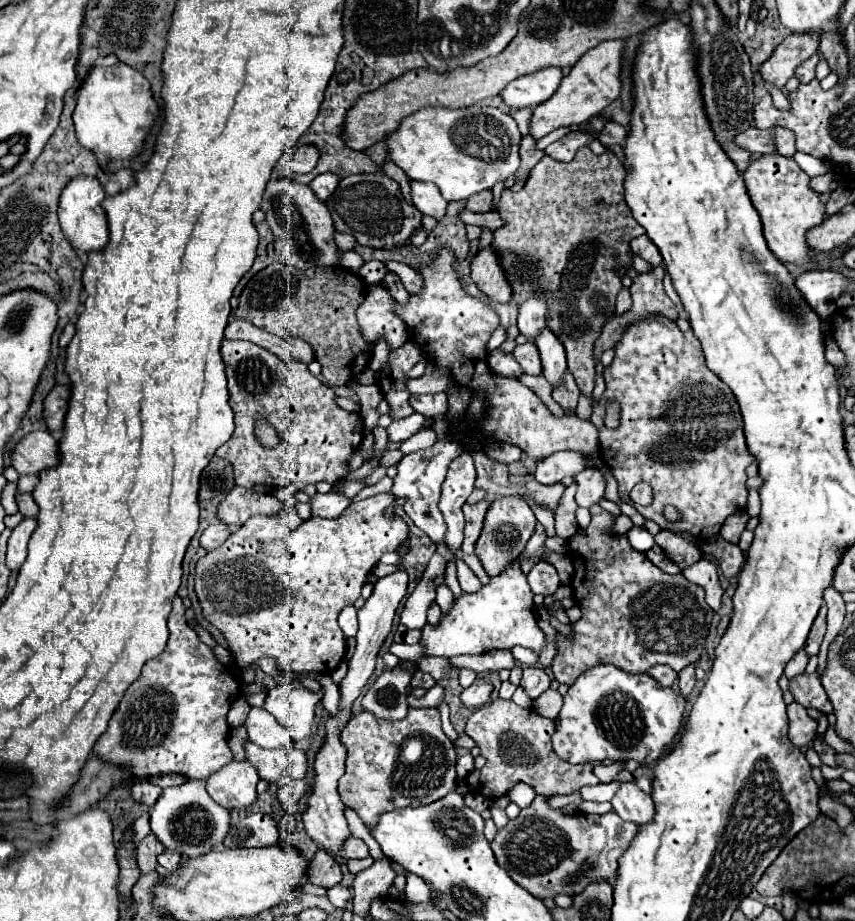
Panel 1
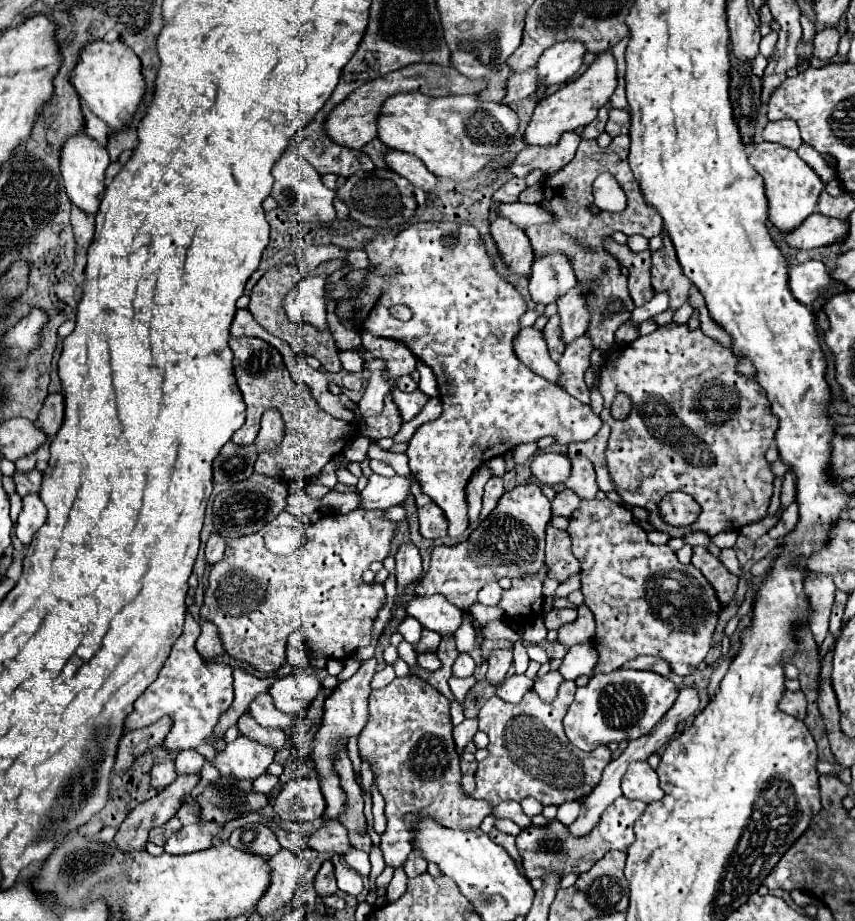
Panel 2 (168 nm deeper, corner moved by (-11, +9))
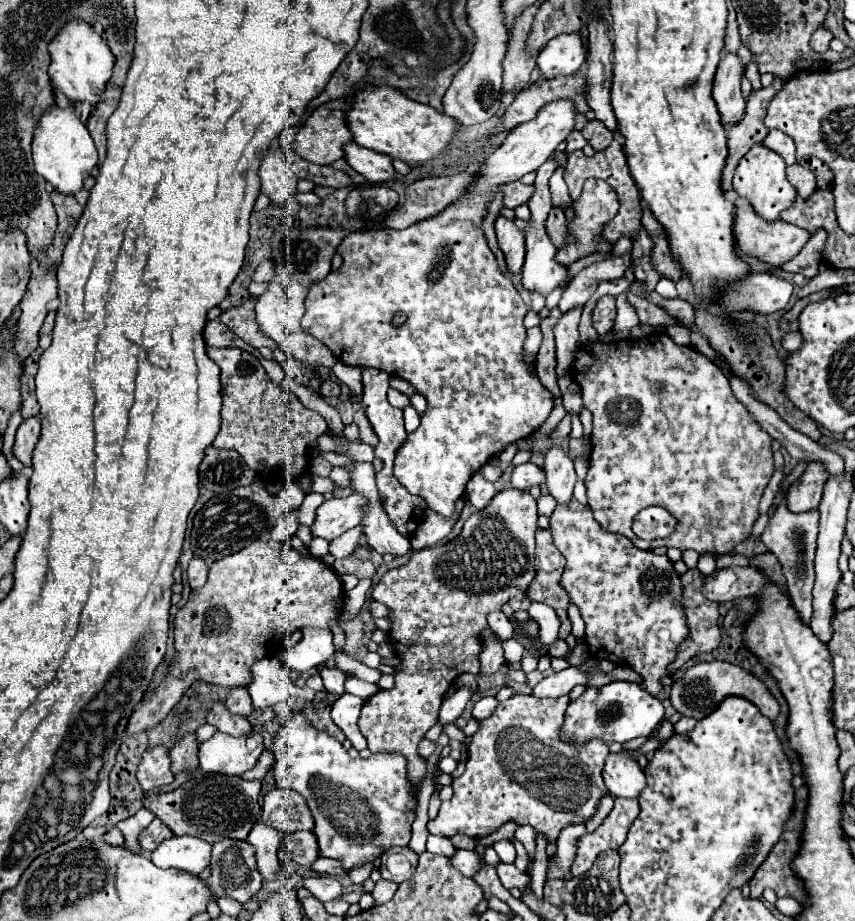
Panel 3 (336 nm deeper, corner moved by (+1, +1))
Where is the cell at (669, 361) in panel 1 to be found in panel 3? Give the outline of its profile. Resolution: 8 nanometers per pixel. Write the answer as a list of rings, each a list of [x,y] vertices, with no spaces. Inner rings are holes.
[[[658,333],[658,335],[650,335],[650,337],[642,337],[642,339],[622,339],[616,343],[596,341],[596,343],[584,343],[574,353],[570,375],[574,375],[574,381],[580,387],[584,407],[592,413],[592,437],[590,437],[592,453],[590,453],[590,467],[588,467],[588,475],[586,475],[586,497],[588,497],[588,505],[594,513],[594,519],[600,523],[600,527],[604,531],[620,533],[620,535],[628,537],[638,549],[676,547],[680,551],[694,549],[700,555],[710,553],[714,557],[730,553],[742,539],[746,539],[750,535],[752,525],[758,519],[758,503],[760,503],[762,491],[774,473],[774,461],[772,461],[772,449],[770,449],[772,437],[768,433],[764,433],[764,429],[760,429],[760,425],[754,421],[754,417],[748,413],[748,409],[734,397],[726,375],[708,357],[696,353],[692,347],[676,345],[666,333]],[[650,505],[664,507],[668,513],[672,513],[678,519],[678,527],[666,539],[642,541],[632,533],[634,515]]]

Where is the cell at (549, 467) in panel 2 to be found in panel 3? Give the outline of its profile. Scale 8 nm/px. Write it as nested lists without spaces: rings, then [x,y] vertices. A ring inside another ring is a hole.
[[[534,463],[516,465],[512,471],[512,487],[516,489],[530,489],[532,485],[544,483],[544,471]]]

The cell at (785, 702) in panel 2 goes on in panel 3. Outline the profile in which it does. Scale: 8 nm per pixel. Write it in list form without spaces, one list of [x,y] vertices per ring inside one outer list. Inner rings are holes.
[[[702,661],[702,663],[696,663],[696,665],[688,667],[688,671],[684,669],[678,675],[672,689],[670,689],[670,703],[674,705],[674,709],[682,717],[692,717],[696,721],[708,717],[708,713],[712,713],[726,697],[744,697],[744,699],[748,699],[768,719],[776,719],[776,715],[780,711],[778,701],[770,695],[770,691],[764,687],[764,683],[760,683],[754,675],[746,673],[742,667],[726,663],[726,661],[710,661],[710,663]]]

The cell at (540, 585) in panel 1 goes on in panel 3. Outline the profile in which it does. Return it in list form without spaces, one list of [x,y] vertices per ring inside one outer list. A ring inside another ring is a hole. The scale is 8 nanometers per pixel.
[[[530,603],[528,613],[540,625],[540,643],[546,647],[554,645],[558,639],[558,627],[560,627],[560,619],[556,617],[556,611],[548,609],[548,605]]]

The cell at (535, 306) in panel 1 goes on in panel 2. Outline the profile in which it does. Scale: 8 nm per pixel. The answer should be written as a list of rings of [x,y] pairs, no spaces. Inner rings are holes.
[[[552,253],[548,257],[534,259],[530,273],[530,295],[534,303],[554,303],[574,285],[576,277],[572,273],[572,267],[568,265],[568,257],[564,257],[562,253]]]

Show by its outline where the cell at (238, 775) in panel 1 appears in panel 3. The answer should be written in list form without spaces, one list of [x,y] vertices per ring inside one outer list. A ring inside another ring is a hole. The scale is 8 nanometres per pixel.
[[[216,731],[208,741],[200,743],[200,769],[206,773],[242,775],[256,765],[262,751],[262,735],[256,731],[242,737]]]

